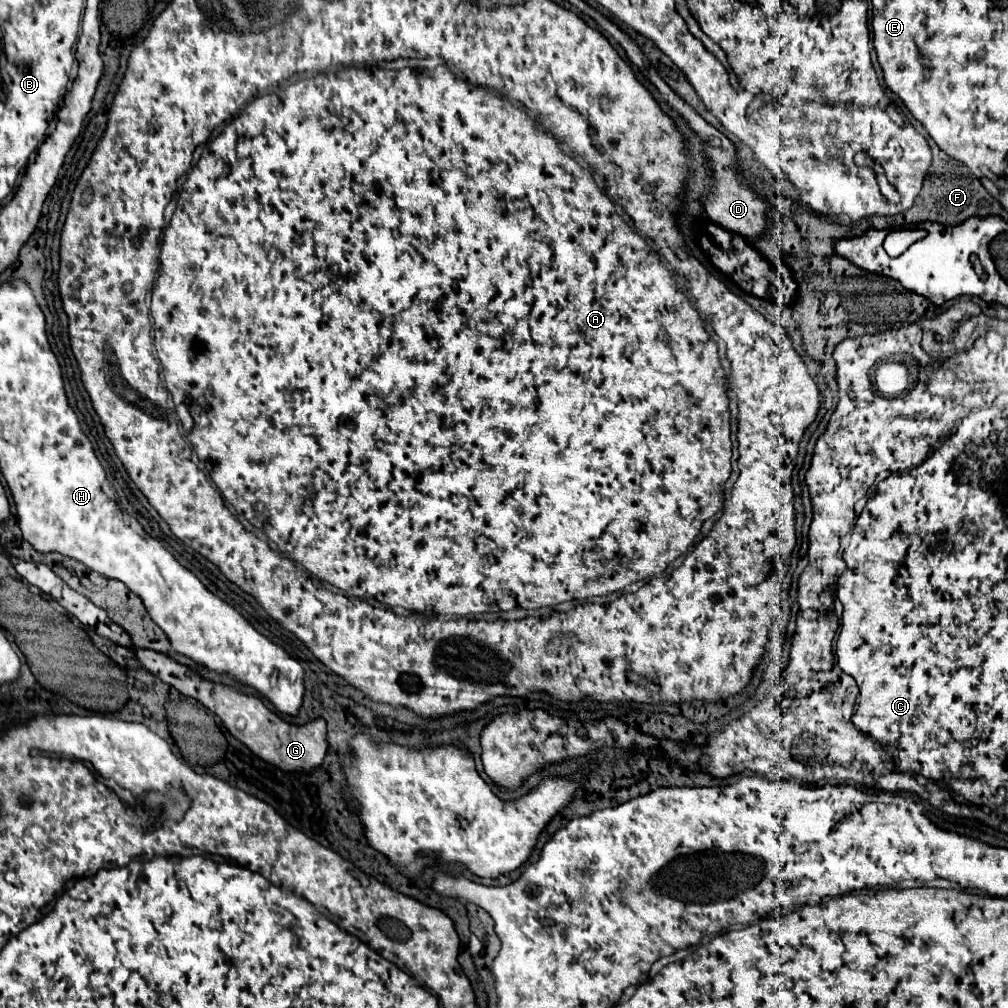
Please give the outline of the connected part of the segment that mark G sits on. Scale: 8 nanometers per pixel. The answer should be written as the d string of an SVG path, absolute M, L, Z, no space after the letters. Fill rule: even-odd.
M174 679L174 681L184 681L182 685L170 685L178 689L182 695L198 699L206 709L216 713L222 723L228 727L228 731L240 739L252 753L256 753L260 759L280 767L282 771L312 771L318 767L326 755L328 741L326 741L326 723L322 719L316 719L312 723L306 723L302 727L286 723L280 719L276 713L272 713L260 697L246 695L242 691L236 691L234 687L228 685L218 685L208 679ZM244 719L246 727L238 729L236 721Z

